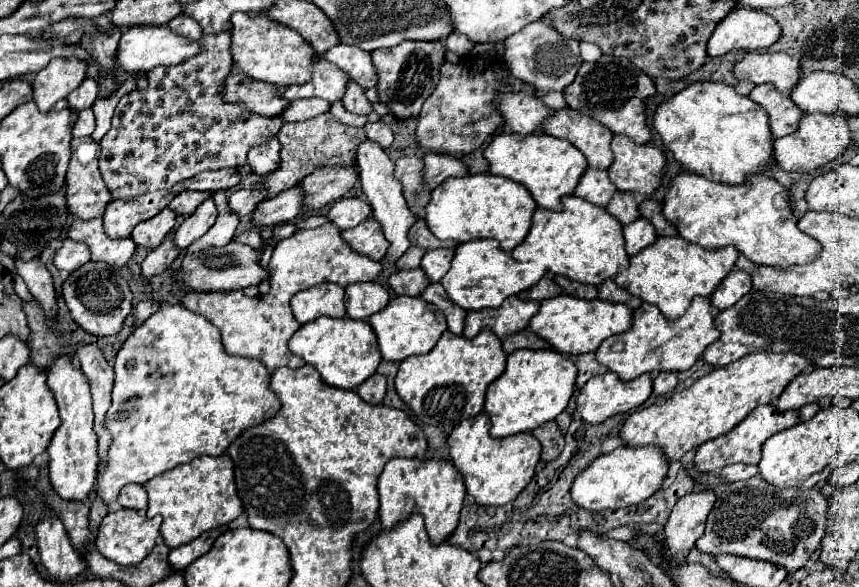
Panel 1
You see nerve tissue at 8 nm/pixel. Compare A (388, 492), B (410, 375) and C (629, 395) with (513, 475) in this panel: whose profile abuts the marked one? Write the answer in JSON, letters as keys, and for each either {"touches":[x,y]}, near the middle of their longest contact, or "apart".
{"A":{"touches":[461,476]},"B":{"touches":[463,420]},"C":"apart"}

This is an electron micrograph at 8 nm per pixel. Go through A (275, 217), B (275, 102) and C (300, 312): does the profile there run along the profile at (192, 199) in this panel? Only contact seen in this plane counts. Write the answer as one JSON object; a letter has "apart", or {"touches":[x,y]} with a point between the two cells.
{"A":"apart","B":"apart","C":"apart"}

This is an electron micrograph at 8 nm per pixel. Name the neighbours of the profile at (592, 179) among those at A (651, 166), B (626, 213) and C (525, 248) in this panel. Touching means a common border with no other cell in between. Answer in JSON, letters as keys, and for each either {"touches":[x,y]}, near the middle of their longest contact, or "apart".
{"A":{"touches":[611,180]},"B":{"touches":[610,199]},"C":{"touches":[589,201]}}

